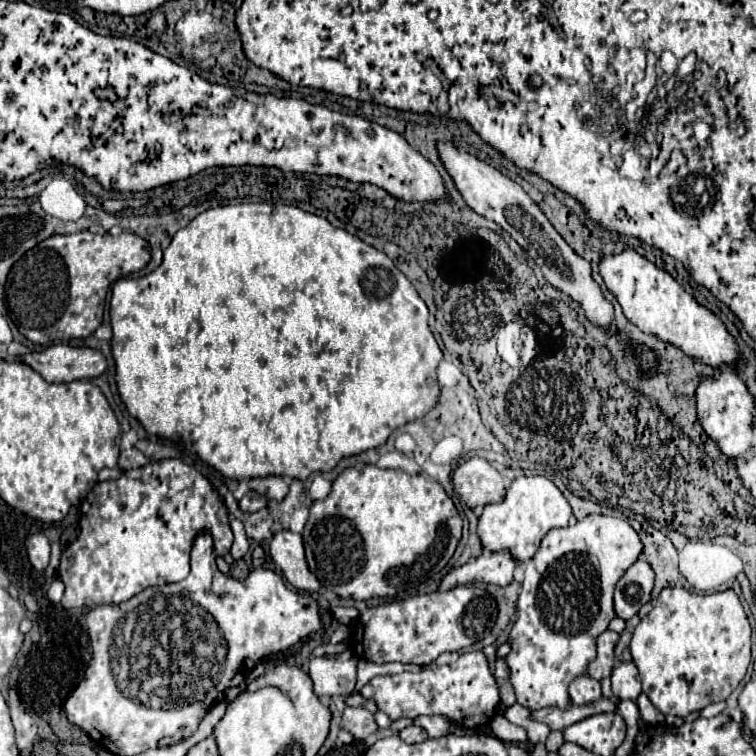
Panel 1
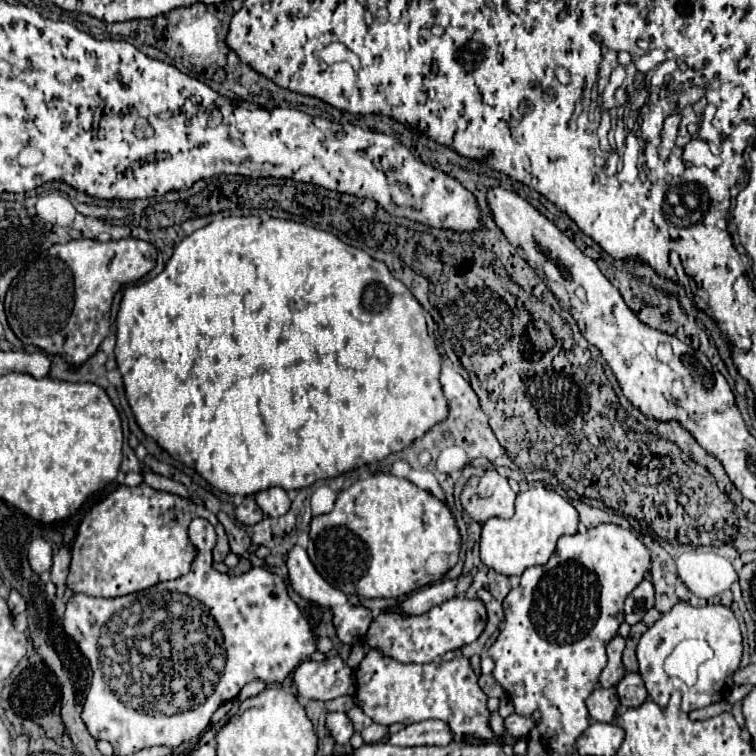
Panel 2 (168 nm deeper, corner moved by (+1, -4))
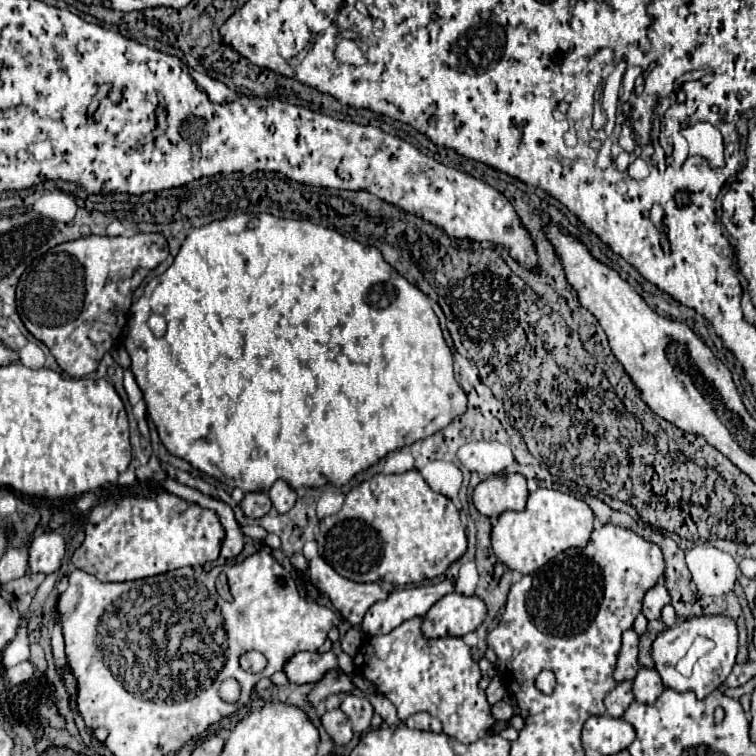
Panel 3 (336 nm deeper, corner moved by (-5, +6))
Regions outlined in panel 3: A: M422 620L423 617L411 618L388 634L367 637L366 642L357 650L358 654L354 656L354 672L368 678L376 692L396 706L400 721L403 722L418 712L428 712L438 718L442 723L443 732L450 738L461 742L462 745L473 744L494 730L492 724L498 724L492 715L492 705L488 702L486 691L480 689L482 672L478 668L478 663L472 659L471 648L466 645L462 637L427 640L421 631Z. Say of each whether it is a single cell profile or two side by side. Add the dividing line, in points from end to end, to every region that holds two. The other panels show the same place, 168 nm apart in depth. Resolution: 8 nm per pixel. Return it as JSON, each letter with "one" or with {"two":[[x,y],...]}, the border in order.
{"A":"one"}

